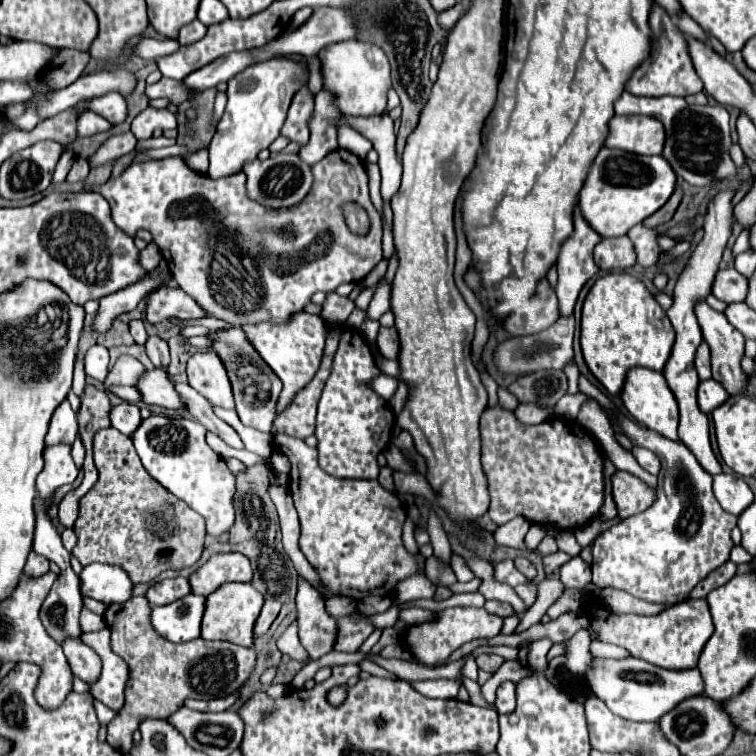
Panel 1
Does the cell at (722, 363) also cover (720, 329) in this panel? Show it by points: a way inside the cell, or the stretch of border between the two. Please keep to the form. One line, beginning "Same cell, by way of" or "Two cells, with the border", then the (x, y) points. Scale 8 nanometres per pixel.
Same cell, by way of (727, 354), (730, 339)

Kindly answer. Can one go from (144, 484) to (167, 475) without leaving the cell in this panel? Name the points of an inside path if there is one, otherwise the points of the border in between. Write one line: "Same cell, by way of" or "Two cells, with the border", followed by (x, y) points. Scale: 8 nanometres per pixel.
Two cells, with the border (139, 457), (143, 466), (149, 471), (149, 474), (159, 484), (162, 484), (169, 490), (171, 494), (174, 494), (181, 500)

